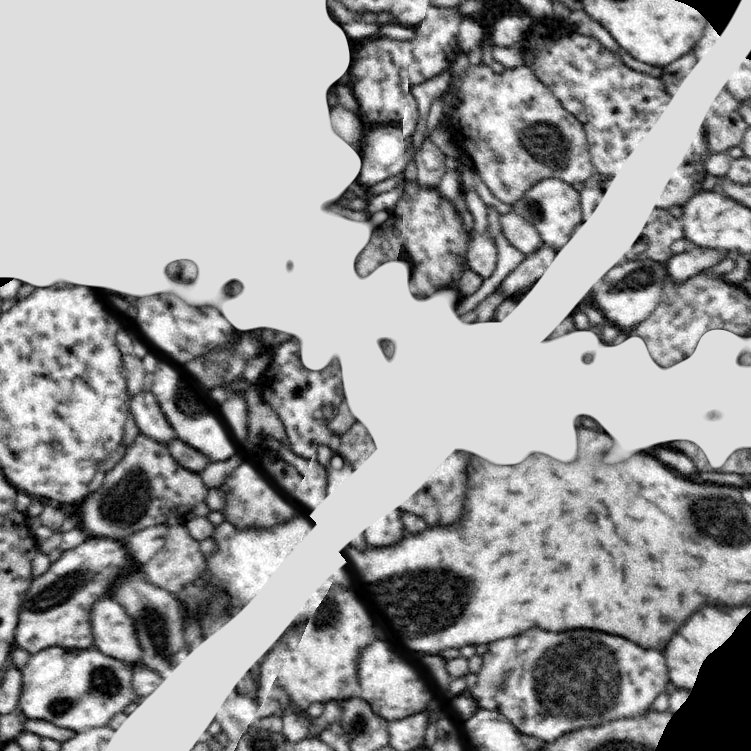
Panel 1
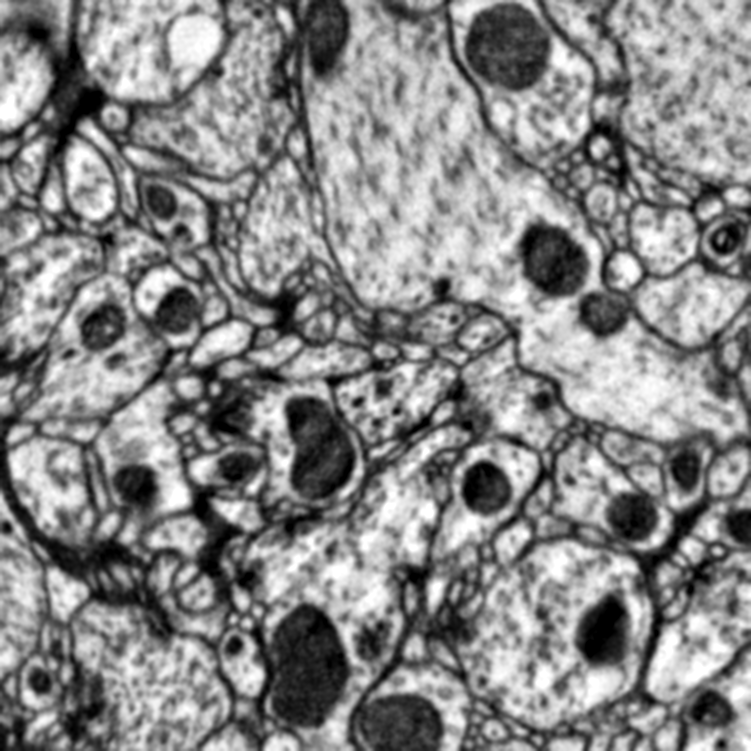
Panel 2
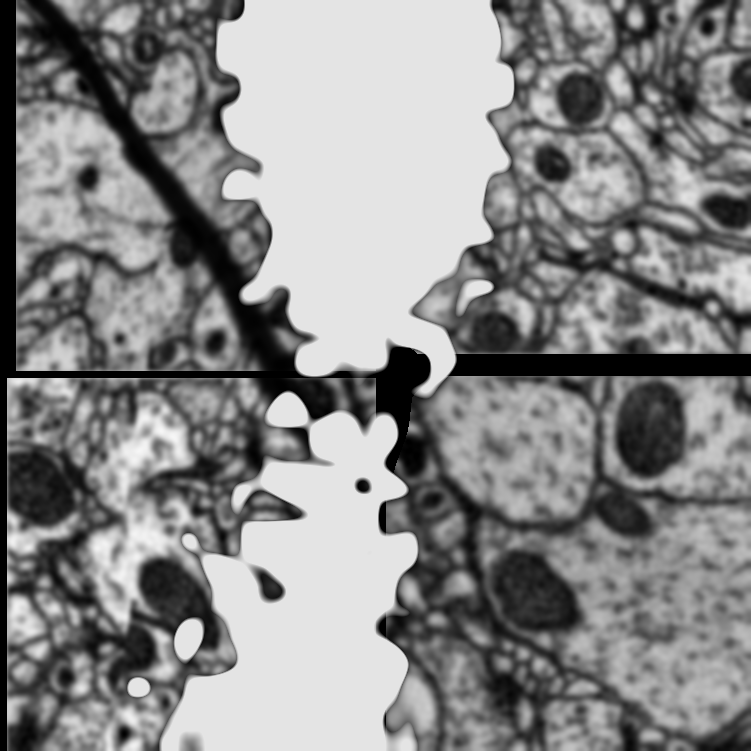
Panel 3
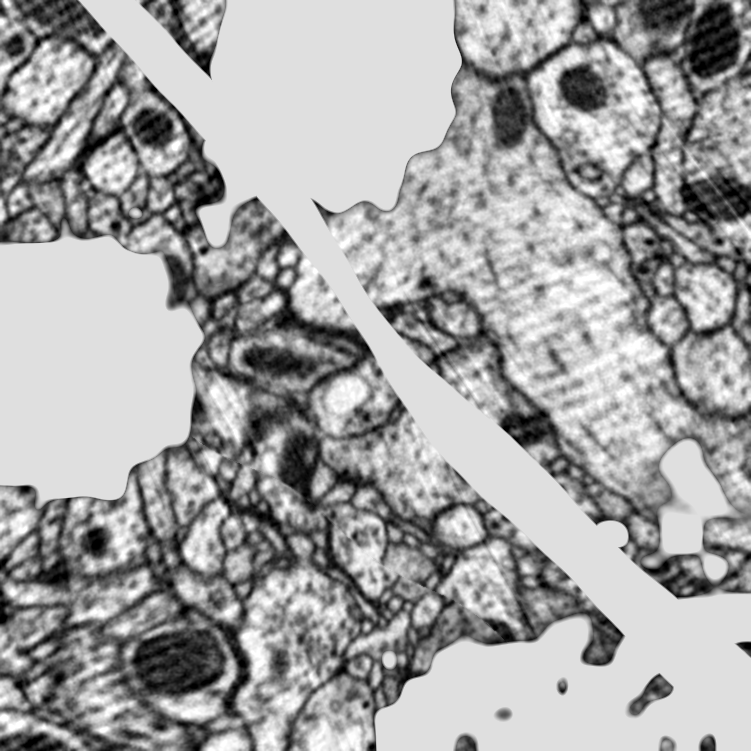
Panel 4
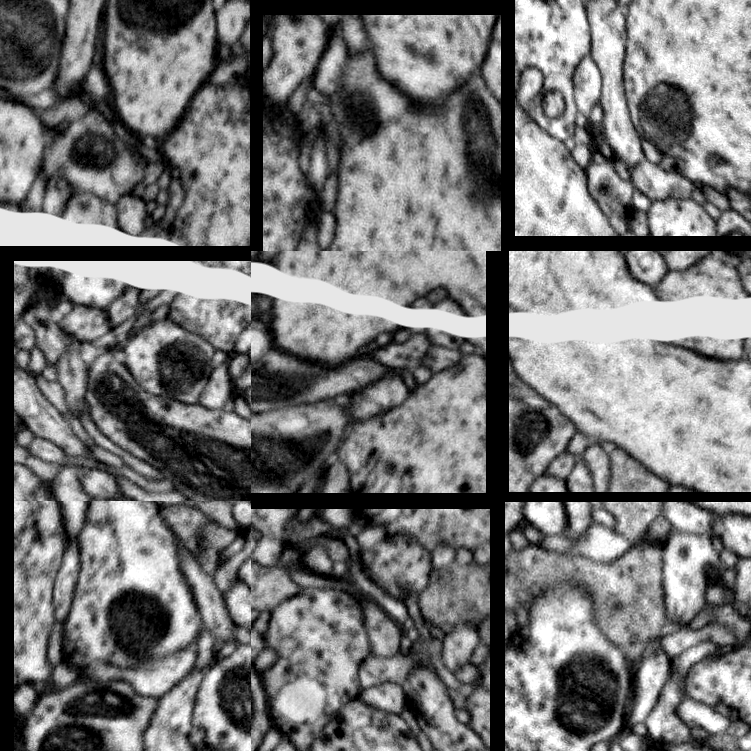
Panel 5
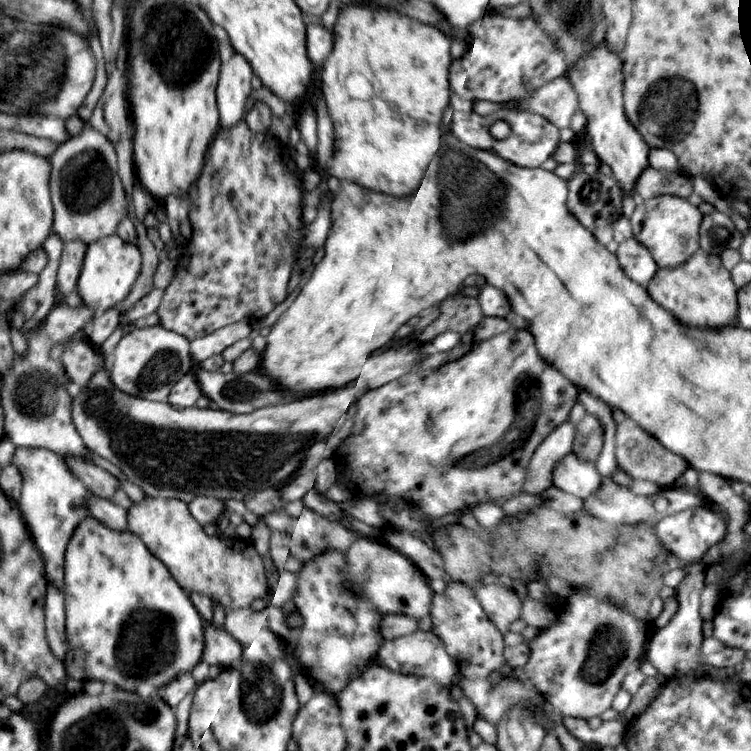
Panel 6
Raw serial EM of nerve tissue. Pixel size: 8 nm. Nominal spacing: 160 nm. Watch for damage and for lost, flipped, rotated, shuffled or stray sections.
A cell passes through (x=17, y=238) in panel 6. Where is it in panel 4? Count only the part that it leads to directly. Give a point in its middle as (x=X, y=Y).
(x=43, y=91)

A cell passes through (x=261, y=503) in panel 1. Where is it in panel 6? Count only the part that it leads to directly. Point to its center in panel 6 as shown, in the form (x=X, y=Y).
(x=448, y=434)

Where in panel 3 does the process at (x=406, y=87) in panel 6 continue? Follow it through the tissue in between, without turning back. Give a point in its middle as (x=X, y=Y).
(x=531, y=450)

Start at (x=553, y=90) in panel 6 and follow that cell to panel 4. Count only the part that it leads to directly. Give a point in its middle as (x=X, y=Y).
(x=638, y=177)

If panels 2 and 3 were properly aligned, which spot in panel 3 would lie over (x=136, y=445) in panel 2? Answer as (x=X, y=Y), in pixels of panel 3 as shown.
(x=676, y=186)

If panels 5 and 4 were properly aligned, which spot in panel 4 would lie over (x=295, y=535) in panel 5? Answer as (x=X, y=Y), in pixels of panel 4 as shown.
(x=292, y=509)

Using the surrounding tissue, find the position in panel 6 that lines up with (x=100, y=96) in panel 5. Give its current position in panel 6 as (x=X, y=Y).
(x=112, y=131)

